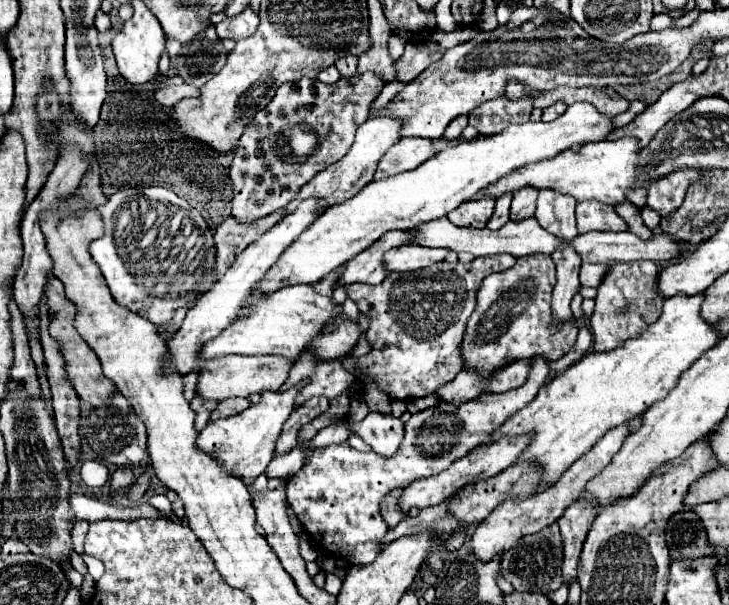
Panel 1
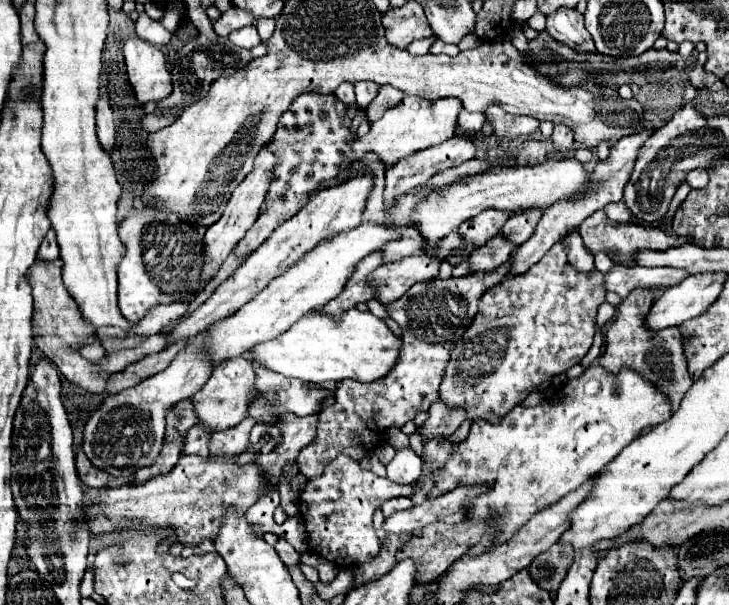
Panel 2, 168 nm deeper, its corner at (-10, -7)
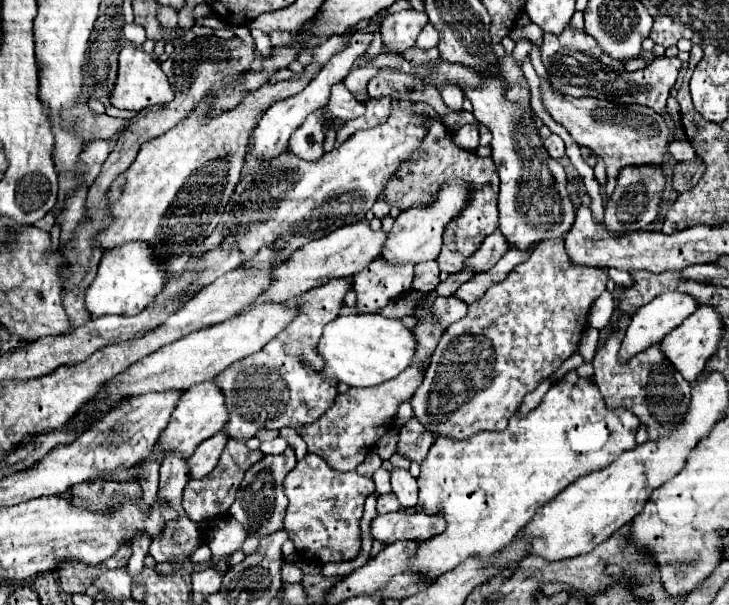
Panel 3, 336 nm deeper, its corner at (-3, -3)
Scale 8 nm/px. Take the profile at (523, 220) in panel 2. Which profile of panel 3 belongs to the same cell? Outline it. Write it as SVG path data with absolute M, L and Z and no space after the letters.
M496 230L482 242L480 250L476 250L476 254L472 254L472 258L468 258L464 262L462 270L470 270L474 274L490 270L506 254L506 250L508 250L506 238L502 236L500 230Z

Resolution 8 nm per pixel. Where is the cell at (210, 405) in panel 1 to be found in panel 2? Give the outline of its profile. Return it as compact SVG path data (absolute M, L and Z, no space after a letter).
M195 424L195 426L187 432L187 446L185 446L183 454L199 454L199 456L207 458L211 434L213 434L213 432L211 432L209 428L205 428L203 424Z

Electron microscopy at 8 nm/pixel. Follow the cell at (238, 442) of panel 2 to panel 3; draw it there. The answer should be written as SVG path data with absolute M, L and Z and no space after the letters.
M218 432L216 436L204 440L196 448L194 456L188 460L188 474L192 474L190 480L200 480L200 478L208 476L214 470L214 466L218 464L218 458L220 458L220 454L222 454L222 450L226 446L226 442L228 442L228 436Z

